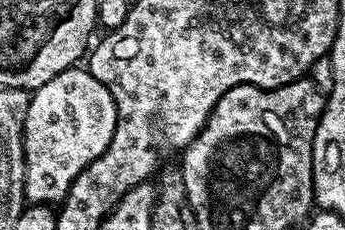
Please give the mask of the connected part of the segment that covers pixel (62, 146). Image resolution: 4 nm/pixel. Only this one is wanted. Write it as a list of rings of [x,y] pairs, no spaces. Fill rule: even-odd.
[[[72,68],[53,76],[49,84],[37,88],[31,94],[31,103],[23,121],[23,155],[25,156],[25,184],[23,192],[26,201],[31,204],[59,204],[66,198],[73,180],[113,140],[113,128],[117,124],[117,108],[109,88],[91,75],[90,69]]]

